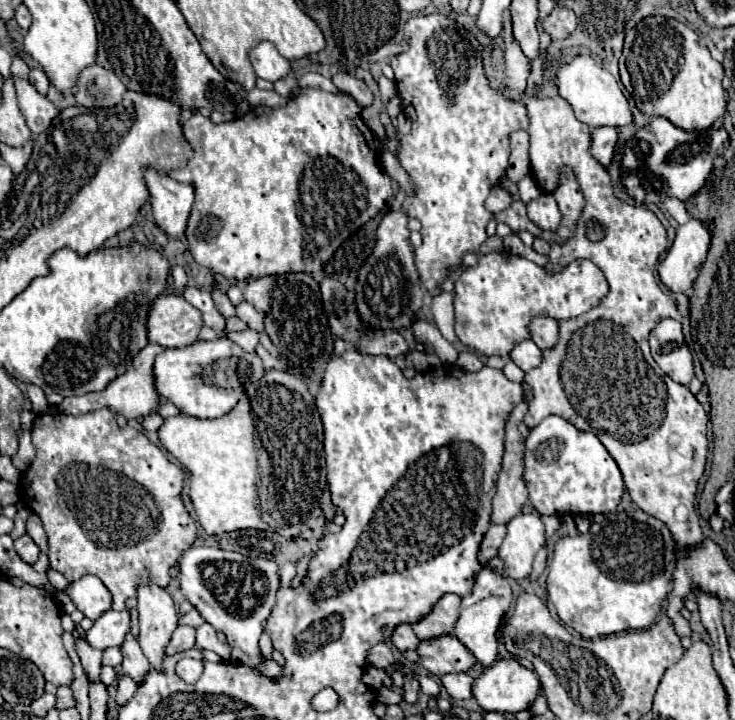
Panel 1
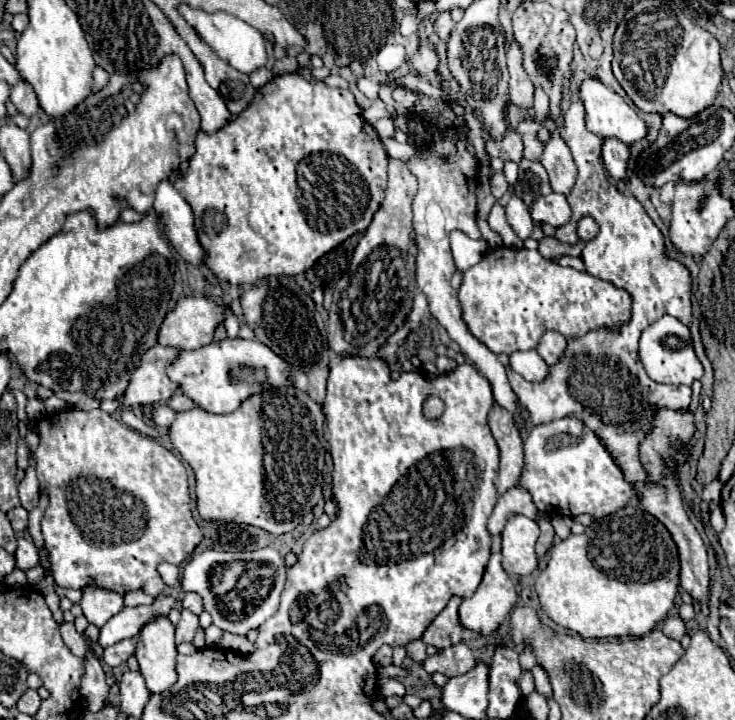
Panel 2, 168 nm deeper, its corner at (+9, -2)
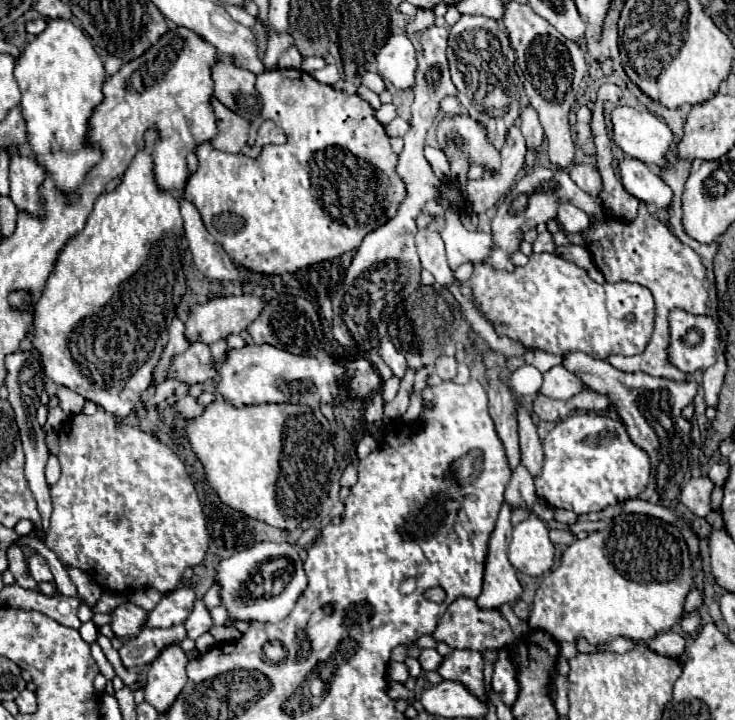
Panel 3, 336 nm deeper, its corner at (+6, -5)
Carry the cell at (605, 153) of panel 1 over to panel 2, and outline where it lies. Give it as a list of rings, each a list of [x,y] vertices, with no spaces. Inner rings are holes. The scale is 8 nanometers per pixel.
[[[604,138],[602,142],[602,162],[610,176],[620,182],[626,178],[626,164],[628,164],[628,146],[614,138]]]

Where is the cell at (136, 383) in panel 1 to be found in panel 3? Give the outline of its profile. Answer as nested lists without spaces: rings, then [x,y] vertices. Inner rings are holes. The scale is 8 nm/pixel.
[[[193,343],[185,353],[177,355],[171,363],[169,377],[185,381],[189,385],[199,381],[211,381],[217,377],[215,361],[207,343]]]

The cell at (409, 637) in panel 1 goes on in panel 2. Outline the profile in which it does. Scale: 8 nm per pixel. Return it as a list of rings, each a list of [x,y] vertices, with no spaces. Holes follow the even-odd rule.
[[[412,640],[404,646],[404,650],[408,652],[408,656],[414,662],[424,662],[426,660],[426,644],[422,644],[422,640]]]

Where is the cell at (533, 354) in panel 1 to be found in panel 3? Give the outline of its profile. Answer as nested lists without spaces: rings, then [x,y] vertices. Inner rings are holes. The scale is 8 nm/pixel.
[[[559,365],[559,367],[549,369],[543,375],[541,393],[547,397],[553,397],[553,399],[571,399],[583,387],[585,387],[585,383],[575,373],[567,371],[563,365]]]

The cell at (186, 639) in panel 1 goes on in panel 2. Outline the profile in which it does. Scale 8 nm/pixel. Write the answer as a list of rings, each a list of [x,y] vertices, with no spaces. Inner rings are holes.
[[[182,610],[182,618],[176,626],[176,644],[192,642],[196,636],[196,630],[198,630],[198,616],[194,616],[188,610]]]

